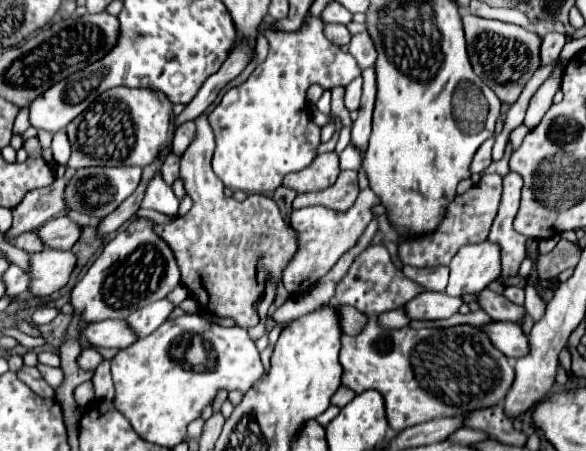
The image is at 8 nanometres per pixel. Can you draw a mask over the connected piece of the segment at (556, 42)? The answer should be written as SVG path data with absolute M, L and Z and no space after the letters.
M558 32L546 34L544 40L542 40L542 46L540 46L540 66L556 62L558 56L560 56L560 50L564 46L564 42L566 42L564 34L558 34Z

